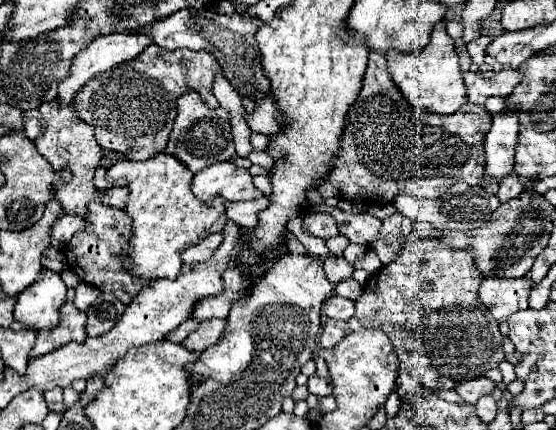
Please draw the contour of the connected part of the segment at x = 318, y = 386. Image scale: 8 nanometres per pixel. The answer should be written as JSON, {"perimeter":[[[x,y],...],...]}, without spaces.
{"perimeter":[[[311,376],[309,382],[307,382],[307,390],[309,394],[313,396],[329,396],[333,392],[333,384],[331,384],[331,378],[317,378],[317,376]]]}

